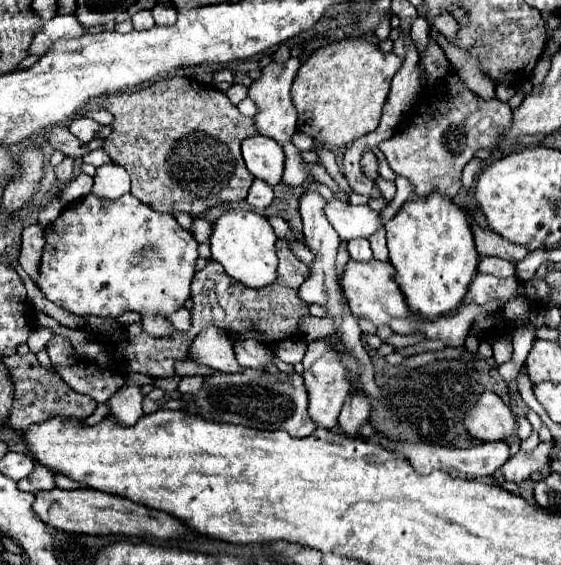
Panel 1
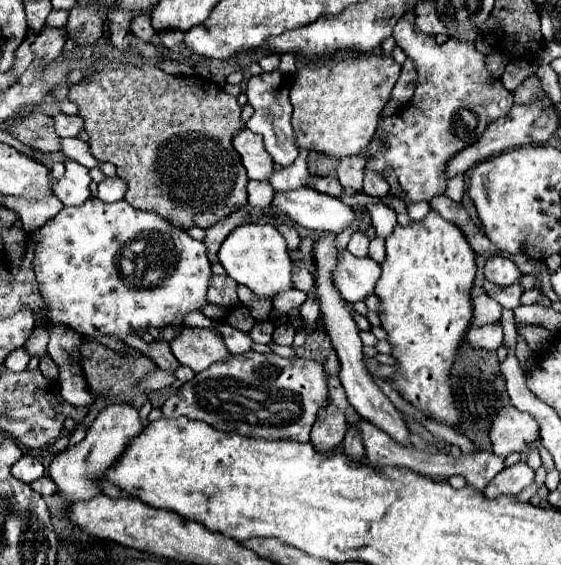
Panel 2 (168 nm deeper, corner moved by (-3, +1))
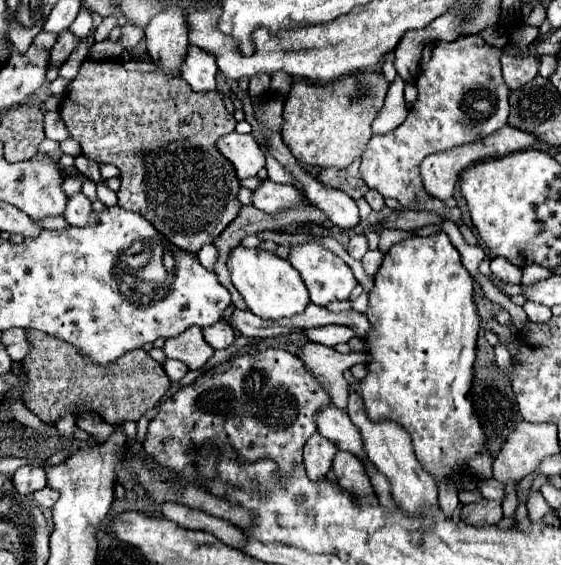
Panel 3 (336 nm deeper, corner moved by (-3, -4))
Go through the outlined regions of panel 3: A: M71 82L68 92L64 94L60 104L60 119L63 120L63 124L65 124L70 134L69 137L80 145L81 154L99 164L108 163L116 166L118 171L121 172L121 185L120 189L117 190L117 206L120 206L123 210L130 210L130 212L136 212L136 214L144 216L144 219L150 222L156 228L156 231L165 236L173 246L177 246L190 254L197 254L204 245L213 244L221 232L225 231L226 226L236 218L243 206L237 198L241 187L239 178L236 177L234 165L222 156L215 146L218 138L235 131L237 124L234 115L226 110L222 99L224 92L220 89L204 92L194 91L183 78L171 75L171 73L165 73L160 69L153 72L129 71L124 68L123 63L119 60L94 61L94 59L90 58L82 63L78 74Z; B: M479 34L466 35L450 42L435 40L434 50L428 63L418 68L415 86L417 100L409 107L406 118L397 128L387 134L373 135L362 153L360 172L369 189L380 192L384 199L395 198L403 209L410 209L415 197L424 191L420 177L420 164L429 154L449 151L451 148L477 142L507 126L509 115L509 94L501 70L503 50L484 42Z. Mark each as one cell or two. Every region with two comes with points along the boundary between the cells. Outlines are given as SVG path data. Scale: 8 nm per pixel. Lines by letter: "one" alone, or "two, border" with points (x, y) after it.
A: one
B: one

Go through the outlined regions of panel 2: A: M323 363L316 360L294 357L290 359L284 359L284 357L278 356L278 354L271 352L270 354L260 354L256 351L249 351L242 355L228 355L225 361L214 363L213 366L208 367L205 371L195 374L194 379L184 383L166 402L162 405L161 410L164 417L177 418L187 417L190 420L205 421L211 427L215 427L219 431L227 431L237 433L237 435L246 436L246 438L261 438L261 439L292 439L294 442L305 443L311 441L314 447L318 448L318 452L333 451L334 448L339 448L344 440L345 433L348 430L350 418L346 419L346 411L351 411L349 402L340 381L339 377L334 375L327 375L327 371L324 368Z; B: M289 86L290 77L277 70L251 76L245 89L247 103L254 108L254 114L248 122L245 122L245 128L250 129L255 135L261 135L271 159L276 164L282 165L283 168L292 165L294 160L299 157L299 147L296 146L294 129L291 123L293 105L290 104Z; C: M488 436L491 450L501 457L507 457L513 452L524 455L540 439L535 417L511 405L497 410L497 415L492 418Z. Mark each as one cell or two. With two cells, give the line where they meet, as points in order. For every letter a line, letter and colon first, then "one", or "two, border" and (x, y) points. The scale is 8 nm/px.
A: two, border (327, 375), (328, 395), (325, 404), (316, 414), (310, 429), (310, 440)
B: one
C: one

